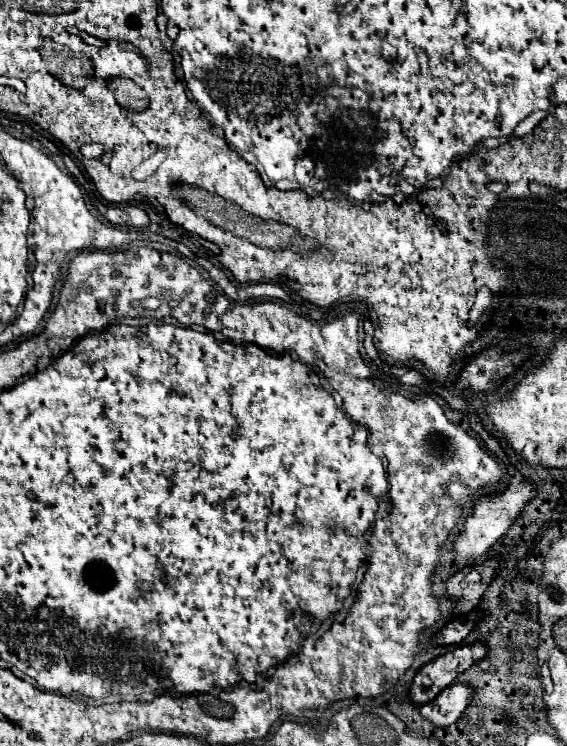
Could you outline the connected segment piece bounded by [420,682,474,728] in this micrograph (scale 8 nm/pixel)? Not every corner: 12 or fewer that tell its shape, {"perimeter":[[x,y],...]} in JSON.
{"perimeter":[[454,682],[420,712],[440,728],[450,726],[472,702],[470,684]]}

